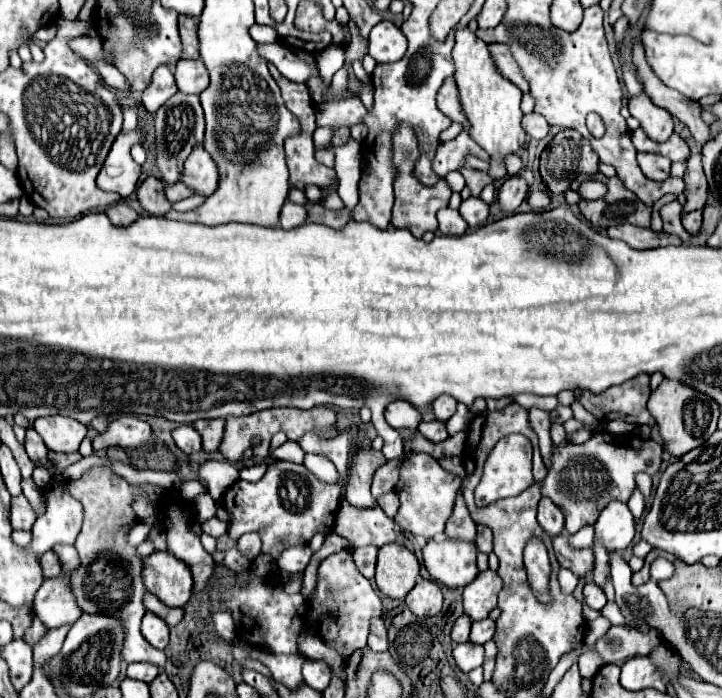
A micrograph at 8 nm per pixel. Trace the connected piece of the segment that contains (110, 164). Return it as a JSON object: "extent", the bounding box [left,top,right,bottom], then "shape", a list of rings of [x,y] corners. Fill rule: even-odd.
{"extent":[98,129,144,197],"shape":[[[140,129],[122,131],[116,137],[102,165],[102,171],[98,173],[100,189],[120,193],[120,197],[128,197],[130,193],[134,193],[138,177],[140,177],[140,165],[132,159],[130,149],[134,145],[140,145],[142,141],[144,141],[144,135]]]}

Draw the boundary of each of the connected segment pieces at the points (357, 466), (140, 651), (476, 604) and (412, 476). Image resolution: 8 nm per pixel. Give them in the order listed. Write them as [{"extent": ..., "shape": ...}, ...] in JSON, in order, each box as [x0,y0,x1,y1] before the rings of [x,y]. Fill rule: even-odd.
[{"extent":[346,449,386,509],"shape":[[[360,449],[352,457],[352,471],[346,483],[346,501],[356,507],[356,509],[372,509],[376,507],[376,499],[370,493],[370,483],[372,483],[372,473],[386,463],[386,457],[382,451],[374,449]]]},{"extent":[64,465,166,669],"shape":[[[98,465],[82,473],[80,479],[68,481],[64,491],[72,495],[84,507],[84,523],[82,531],[76,539],[76,549],[80,555],[80,567],[70,573],[70,587],[76,597],[82,613],[104,613],[116,617],[124,625],[124,647],[122,659],[126,663],[146,661],[164,669],[166,655],[160,649],[148,645],[148,641],[140,633],[140,621],[146,613],[144,609],[144,581],[142,581],[142,557],[136,547],[128,545],[128,533],[138,523],[134,513],[134,501],[138,497],[148,497],[158,503],[164,495],[164,489],[156,485],[132,485],[118,473],[114,473],[112,465]]]},{"extent":[464,569,502,619],"shape":[[[492,569],[478,573],[478,577],[464,587],[464,613],[472,619],[486,619],[492,609],[496,609],[498,593],[502,589],[500,575]]]},{"extent":[394,453,462,539],"shape":[[[412,453],[408,459],[402,461],[400,479],[396,483],[396,493],[400,497],[400,509],[394,517],[396,525],[404,533],[422,535],[426,539],[444,533],[444,525],[452,515],[456,493],[460,487],[462,487],[462,479],[442,469],[434,457],[430,457],[428,453]]]}]

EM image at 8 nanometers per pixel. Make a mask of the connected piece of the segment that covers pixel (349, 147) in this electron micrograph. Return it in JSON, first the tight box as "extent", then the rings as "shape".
{"extent":[330,139,362,210],"shape":[[[348,139],[344,145],[330,149],[336,153],[336,165],[334,171],[338,173],[337,193],[344,206],[352,210],[358,203],[358,181],[360,181],[360,167],[362,167],[362,155],[360,155],[360,143],[356,139]]]}

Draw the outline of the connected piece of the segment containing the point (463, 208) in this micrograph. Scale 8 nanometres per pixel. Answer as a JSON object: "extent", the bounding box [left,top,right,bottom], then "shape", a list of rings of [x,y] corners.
{"extent":[458,197,490,229],"shape":[[[470,197],[470,199],[462,201],[462,205],[460,205],[458,211],[460,211],[460,215],[466,219],[466,223],[468,223],[472,229],[484,225],[486,219],[488,219],[488,215],[490,215],[488,205],[486,205],[480,197]]]}

